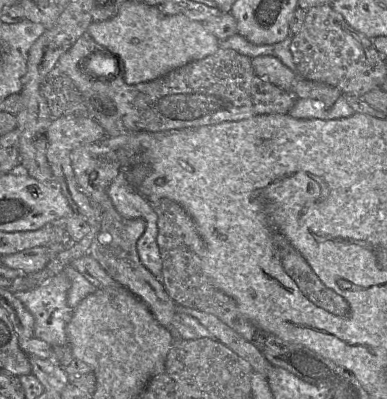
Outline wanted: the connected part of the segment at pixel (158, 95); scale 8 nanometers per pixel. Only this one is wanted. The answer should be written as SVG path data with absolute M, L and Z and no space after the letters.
M86 33L59 58L57 66L70 77L86 101L99 102L103 109L106 107L115 113L127 130L134 132L163 132L240 121L263 114L288 114L296 101L292 93L258 77L253 70L252 59L232 49L219 48L214 54L174 69L160 78L128 85L117 58Z

